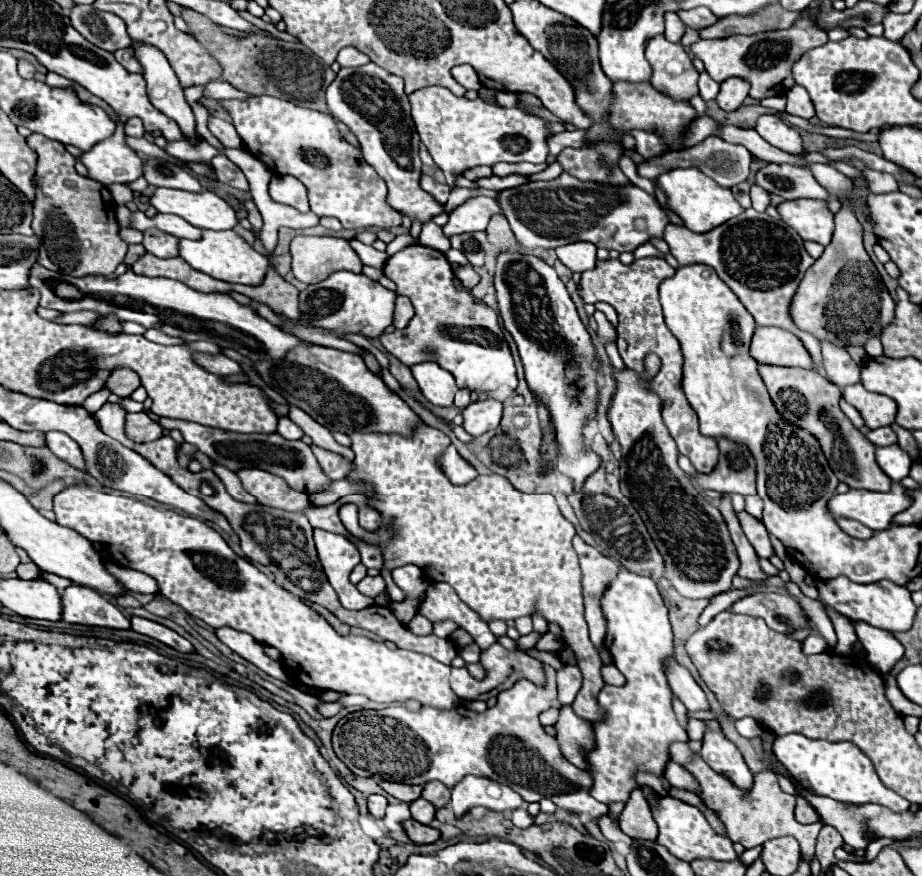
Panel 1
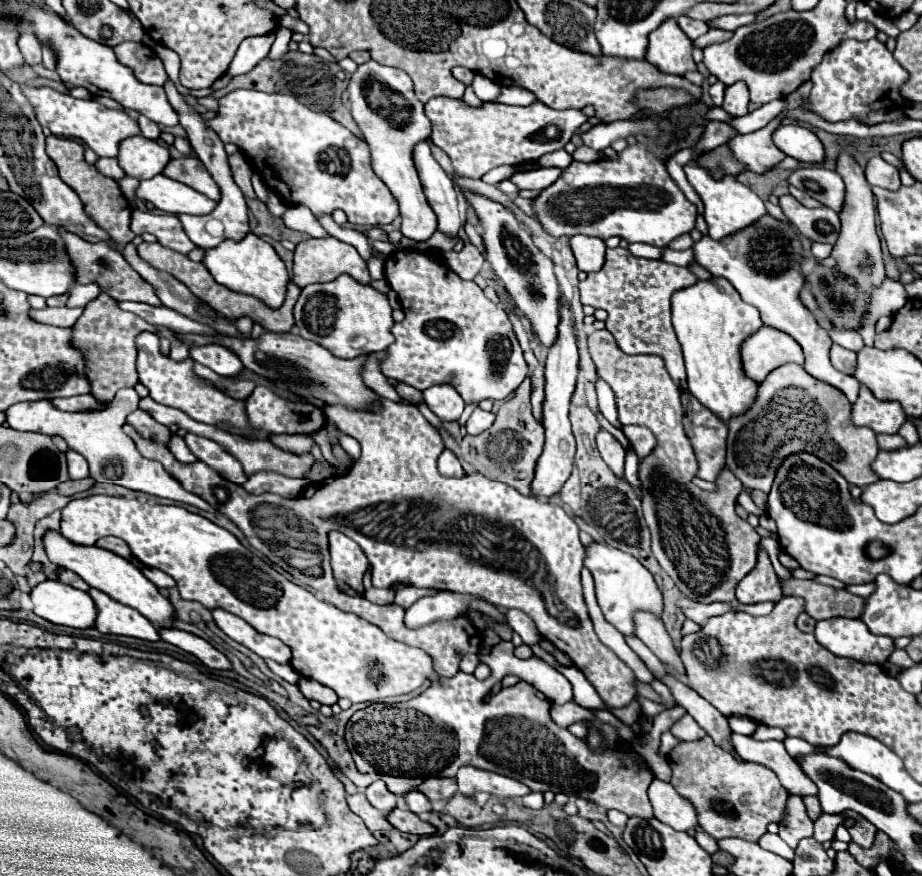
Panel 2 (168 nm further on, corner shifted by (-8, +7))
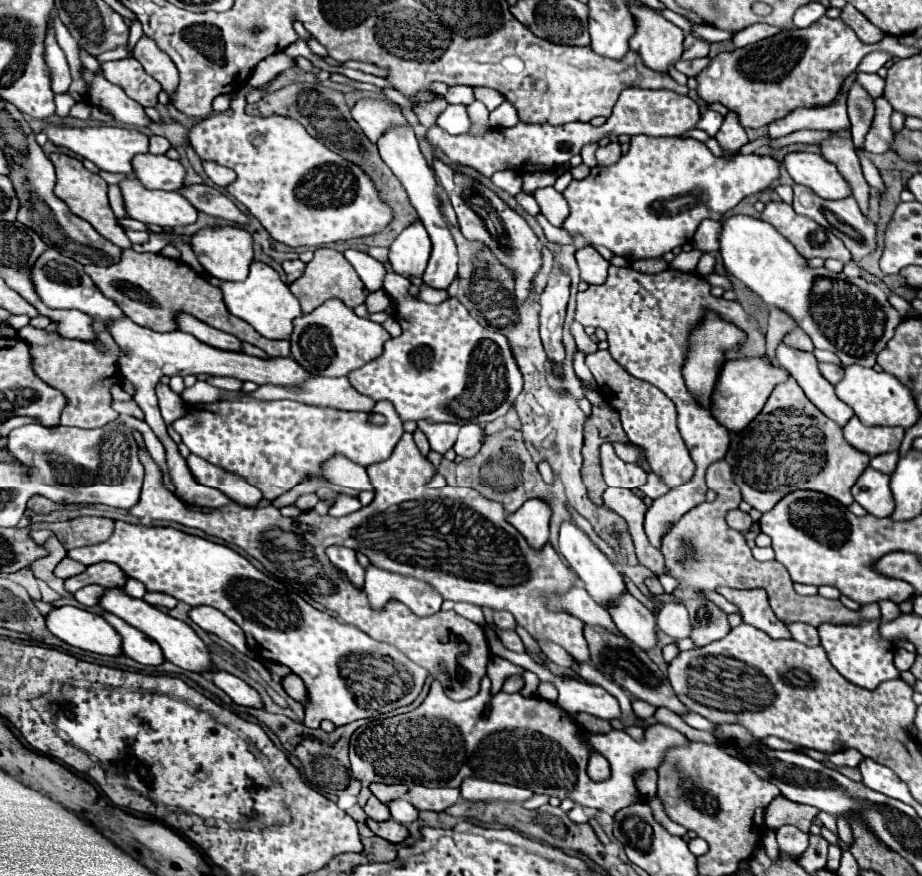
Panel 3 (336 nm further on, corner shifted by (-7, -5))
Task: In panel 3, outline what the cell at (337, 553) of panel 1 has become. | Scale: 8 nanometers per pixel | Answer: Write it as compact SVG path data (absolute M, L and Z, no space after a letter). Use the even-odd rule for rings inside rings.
M332 545L332 547L326 549L326 555L334 563L334 567L348 577L348 581L354 587L362 589L362 585L364 585L364 569L360 567L360 563L356 559L356 551L352 551L348 547L334 547Z

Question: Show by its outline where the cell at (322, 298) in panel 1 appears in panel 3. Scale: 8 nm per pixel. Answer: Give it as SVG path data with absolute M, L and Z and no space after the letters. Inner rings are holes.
M328 299L312 313L294 319L294 331L290 335L292 357L300 365L306 365L310 373L326 377L348 375L350 371L380 357L384 353L384 343L388 339L390 333L380 323L374 323L368 317L358 317L340 299Z

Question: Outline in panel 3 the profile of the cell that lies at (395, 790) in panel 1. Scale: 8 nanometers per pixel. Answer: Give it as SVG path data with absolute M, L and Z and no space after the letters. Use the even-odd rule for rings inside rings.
M372 783L370 791L382 801L382 803L390 803L394 799L400 799L408 793L406 785L382 785L382 783Z

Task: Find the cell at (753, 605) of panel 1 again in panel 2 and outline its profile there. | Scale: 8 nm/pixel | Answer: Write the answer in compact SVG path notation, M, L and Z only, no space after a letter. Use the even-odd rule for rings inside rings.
M681 597L677 601L677 607L683 611L683 615L687 619L695 621L697 625L703 625L711 615L721 615L721 613L733 611L733 605L731 603L711 603L711 605L705 605L705 603L691 601L687 597Z

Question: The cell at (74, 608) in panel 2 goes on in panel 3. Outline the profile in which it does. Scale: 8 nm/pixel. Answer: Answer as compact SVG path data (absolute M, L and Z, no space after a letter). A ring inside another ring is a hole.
M54 607L46 615L46 627L58 639L72 647L98 653L98 655L120 655L120 637L104 617L84 607Z

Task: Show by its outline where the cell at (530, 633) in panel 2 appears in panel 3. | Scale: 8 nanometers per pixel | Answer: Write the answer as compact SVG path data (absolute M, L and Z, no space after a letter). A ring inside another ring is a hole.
M494 611L494 623L496 623L496 627L500 627L500 629L516 631L516 621L514 621L512 613L508 613L508 611Z

